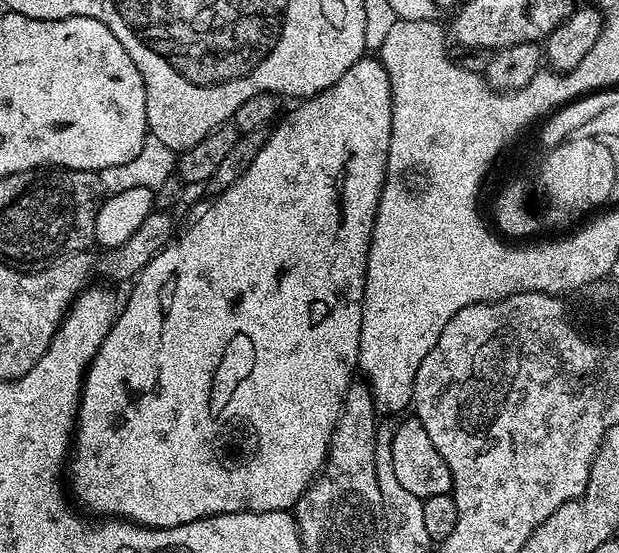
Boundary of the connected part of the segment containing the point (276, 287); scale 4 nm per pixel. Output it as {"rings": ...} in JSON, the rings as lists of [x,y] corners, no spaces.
{"rings":[[[365,55],[365,56],[363,56],[363,57],[361,57],[361,59],[360,59],[360,61],[359,61],[359,62],[358,62],[358,63],[354,63],[354,67],[350,67],[350,71],[346,71],[346,75],[342,75],[342,79],[338,79],[338,83],[334,83],[334,84],[333,84],[333,85],[332,85],[332,86],[331,86],[331,87],[330,87],[330,88],[328,88],[328,89],[327,89],[327,90],[326,90],[326,91],[322,91],[322,92],[321,92],[321,93],[315,93],[315,94],[314,94],[314,95],[313,95],[313,97],[309,97],[309,98],[307,98],[307,99],[304,99],[304,100],[301,100],[301,101],[300,101],[300,102],[299,102],[299,104],[297,104],[297,105],[300,105],[300,106],[298,106],[298,107],[297,107],[297,109],[292,109],[292,110],[290,110],[290,111],[289,111],[289,113],[288,113],[288,110],[287,110],[287,112],[285,112],[285,113],[284,113],[284,114],[283,114],[283,116],[281,116],[281,117],[280,117],[280,118],[279,118],[279,120],[277,120],[277,121],[276,121],[276,122],[275,122],[275,125],[274,125],[274,128],[273,128],[273,129],[272,129],[272,130],[271,130],[271,132],[269,132],[269,134],[268,134],[268,142],[267,142],[267,143],[266,143],[266,144],[265,144],[265,145],[264,145],[264,146],[263,146],[263,147],[262,147],[262,151],[258,151],[258,155],[257,155],[257,157],[255,157],[255,159],[254,159],[254,163],[250,163],[250,167],[249,167],[249,169],[248,169],[248,170],[247,170],[247,171],[246,171],[246,175],[242,175],[242,176],[241,176],[241,177],[240,177],[240,178],[238,178],[238,180],[237,180],[237,181],[236,181],[236,182],[235,182],[235,183],[233,183],[233,184],[232,184],[232,186],[230,186],[230,188],[229,188],[229,189],[225,189],[225,190],[223,190],[223,192],[221,192],[221,193],[220,193],[220,194],[219,194],[219,196],[217,196],[217,197],[220,197],[220,198],[218,198],[218,199],[217,199],[217,201],[216,201],[216,202],[214,202],[214,203],[213,203],[213,205],[212,205],[212,206],[210,206],[210,207],[209,207],[209,209],[208,209],[208,210],[206,210],[206,211],[205,211],[205,213],[204,213],[204,214],[202,214],[202,215],[201,215],[201,217],[200,217],[200,218],[198,218],[198,219],[197,219],[197,221],[196,221],[196,222],[194,222],[194,223],[193,223],[193,225],[192,225],[192,226],[190,226],[190,227],[189,227],[189,229],[188,229],[188,230],[186,230],[186,231],[185,231],[185,233],[184,233],[184,234],[182,234],[182,233],[183,233],[183,232],[181,232],[181,233],[180,233],[180,234],[179,234],[179,236],[177,236],[177,237],[176,237],[176,238],[175,238],[175,239],[173,239],[173,240],[172,240],[172,242],[171,242],[171,243],[170,243],[170,244],[169,244],[169,245],[167,245],[167,246],[166,246],[166,248],[164,248],[164,250],[163,250],[163,251],[161,251],[161,252],[160,252],[160,253],[159,253],[159,254],[158,254],[158,255],[154,255],[154,259],[150,259],[150,263],[146,263],[146,267],[145,267],[145,268],[144,268],[144,269],[143,269],[143,271],[141,271],[141,272],[140,272],[140,276],[139,276],[139,277],[137,277],[137,278],[135,278],[135,281],[134,281],[134,284],[133,284],[133,285],[136,285],[136,286],[134,286],[134,287],[133,287],[133,289],[132,289],[132,294],[130,294],[130,295],[129,295],[129,297],[128,297],[128,302],[126,302],[126,303],[125,303],[125,305],[124,305],[124,302],[123,302],[123,305],[122,305],[122,308],[121,308],[121,309],[120,309],[120,310],[119,310],[119,312],[117,312],[117,315],[116,315],[116,319],[115,319],[115,321],[113,321],[113,322],[112,322],[112,326],[111,326],[111,327],[110,327],[110,331],[109,331],[109,332],[108,332],[108,334],[107,334],[107,335],[106,335],[106,339],[105,339],[105,340],[104,340],[104,342],[103,342],[103,343],[102,343],[102,347],[101,347],[101,348],[100,348],[100,349],[99,349],[99,351],[98,351],[98,352],[96,352],[96,358],[94,358],[94,359],[93,359],[93,360],[92,360],[92,361],[91,361],[91,363],[90,363],[90,364],[88,364],[88,372],[87,372],[87,373],[85,373],[85,374],[84,374],[84,383],[83,383],[83,386],[82,386],[82,388],[81,388],[81,391],[80,391],[80,409],[79,409],[79,411],[78,411],[78,412],[76,412],[76,428],[75,428],[75,430],[74,430],[74,440],[73,440],[73,442],[72,442],[72,444],[71,444],[71,446],[70,446],[70,477],[71,477],[71,473],[72,473],[72,485],[71,485],[71,481],[70,481],[70,489],[71,489],[71,492],[72,492],[72,489],[73,489],[73,491],[74,491],[74,492],[76,492],[76,497],[77,497],[77,499],[78,499],[78,500],[80,500],[80,501],[81,501],[81,503],[82,503],[82,504],[84,504],[84,505],[85,505],[85,507],[86,507],[86,508],[88,508],[88,509],[89,509],[89,511],[88,511],[88,510],[87,510],[87,512],[88,512],[88,513],[89,513],[89,514],[92,514],[92,513],[96,513],[96,514],[92,514],[92,515],[103,515],[103,516],[104,516],[104,517],[105,517],[105,518],[108,518],[108,519],[127,519],[127,520],[130,520],[130,521],[133,521],[133,523],[134,523],[134,524],[135,524],[135,525],[146,525],[146,526],[148,526],[148,528],[149,528],[149,529],[165,529],[165,528],[166,528],[166,527],[178,527],[178,526],[179,526],[179,525],[185,525],[185,524],[186,524],[186,523],[194,523],[194,522],[195,522],[195,521],[197,521],[197,520],[198,520],[198,519],[206,519],[206,518],[207,518],[207,517],[217,517],[217,516],[218,516],[218,515],[222,515],[222,514],[223,514],[223,513],[265,513],[265,512],[266,512],[266,511],[288,511],[288,510],[291,510],[291,509],[292,509],[292,508],[293,508],[293,506],[295,506],[295,504],[296,504],[296,500],[297,500],[297,499],[298,499],[298,498],[299,498],[299,497],[301,497],[301,496],[302,496],[302,495],[303,495],[303,493],[305,493],[305,491],[306,491],[306,490],[308,490],[308,487],[309,487],[309,485],[311,485],[311,484],[312,484],[312,482],[313,482],[313,481],[315,481],[315,480],[316,480],[316,478],[317,478],[317,477],[319,477],[319,476],[320,476],[320,474],[321,474],[321,472],[322,472],[322,470],[323,470],[323,467],[324,467],[324,460],[325,460],[325,459],[327,459],[327,457],[328,457],[328,448],[329,448],[329,447],[330,447],[330,439],[331,439],[331,438],[332,438],[332,432],[333,432],[333,431],[334,431],[334,427],[335,427],[335,426],[336,426],[336,424],[337,424],[337,423],[338,423],[338,419],[339,419],[339,418],[340,418],[340,412],[341,412],[341,411],[342,411],[342,407],[343,407],[343,406],[344,406],[344,400],[345,400],[345,399],[346,399],[346,395],[347,395],[347,394],[348,394],[348,388],[349,388],[349,387],[351,387],[351,385],[353,385],[353,384],[354,384],[354,377],[352,377],[352,372],[353,372],[353,373],[354,373],[354,374],[355,374],[355,373],[356,373],[356,372],[357,372],[357,369],[358,369],[358,362],[359,362],[359,359],[360,359],[360,332],[361,332],[361,331],[362,331],[362,311],[361,311],[361,310],[360,310],[360,305],[361,305],[361,304],[362,304],[362,302],[363,302],[363,301],[364,301],[364,284],[365,284],[365,283],[366,283],[366,267],[367,267],[367,266],[368,266],[368,252],[369,252],[369,251],[370,251],[370,243],[371,243],[371,242],[372,242],[372,232],[373,232],[373,231],[374,231],[374,219],[375,219],[375,218],[376,218],[376,212],[377,212],[377,211],[378,211],[378,203],[379,203],[379,202],[380,202],[380,196],[381,196],[381,195],[382,195],[382,187],[383,187],[383,186],[384,186],[384,176],[385,176],[385,175],[386,175],[386,163],[387,163],[387,162],[388,162],[388,152],[389,152],[389,151],[390,151],[390,131],[391,131],[391,130],[392,130],[392,92],[391,92],[391,91],[390,91],[390,83],[389,83],[389,82],[388,82],[388,72],[387,72],[387,71],[385,71],[385,69],[384,69],[384,65],[383,65],[383,64],[382,64],[382,62],[381,62],[381,61],[380,61],[380,60],[379,60],[379,59],[377,59],[377,58],[376,58],[376,57],[375,57],[375,56],[372,56],[372,55]]]}

